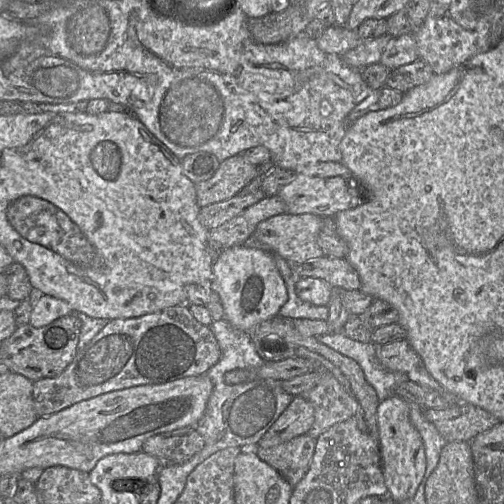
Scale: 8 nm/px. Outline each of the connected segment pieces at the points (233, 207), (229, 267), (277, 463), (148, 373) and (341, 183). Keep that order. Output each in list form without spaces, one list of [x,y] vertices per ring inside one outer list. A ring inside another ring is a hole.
[[[261,190],[247,194],[238,194],[228,200],[210,204],[200,210],[200,221],[209,230],[217,228],[232,218],[240,215],[245,209],[266,197]]]
[[[244,244],[227,248],[217,256],[212,265],[212,279],[207,286],[219,295],[224,309],[224,319],[243,332],[277,316],[288,299],[284,280],[271,254],[261,249],[246,247]]]
[[[306,433],[271,448],[253,449],[294,488],[309,470],[315,445],[316,440]]]
[[[188,304],[175,305],[140,317],[109,320],[86,346],[77,351],[72,362],[59,376],[33,382],[32,397],[35,410],[39,417],[50,416],[78,402],[107,392],[202,375],[220,357],[220,347],[210,328],[194,318]]]
[[[318,162],[306,165],[297,171],[296,177],[280,189],[278,194],[286,204],[289,214],[311,213],[320,217],[333,217],[344,210],[358,206],[366,199],[365,190],[360,187],[352,172],[341,162]]]

